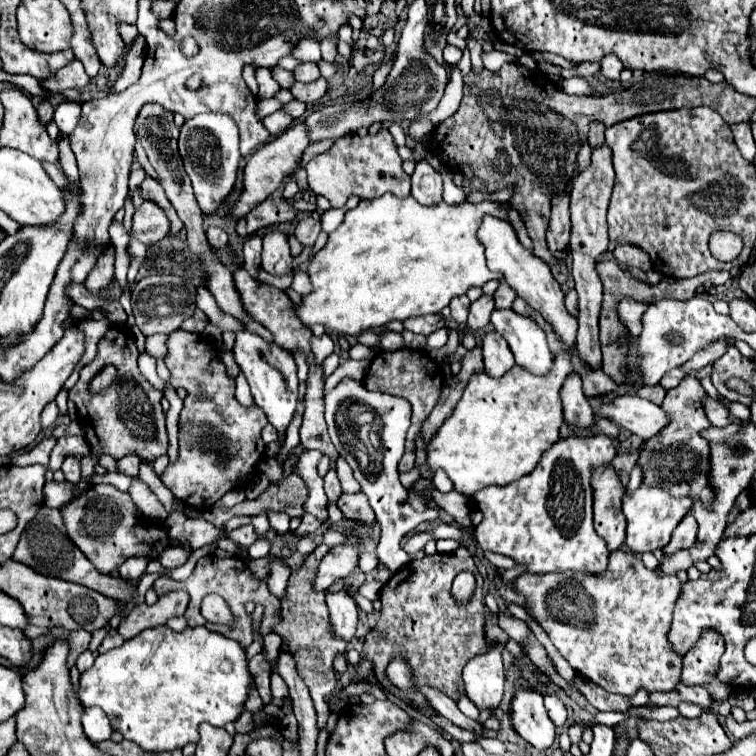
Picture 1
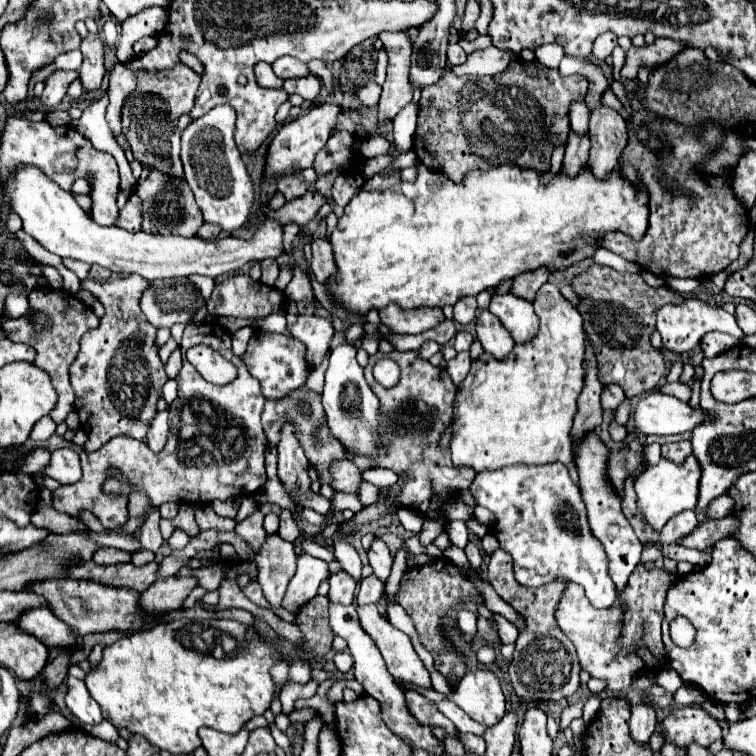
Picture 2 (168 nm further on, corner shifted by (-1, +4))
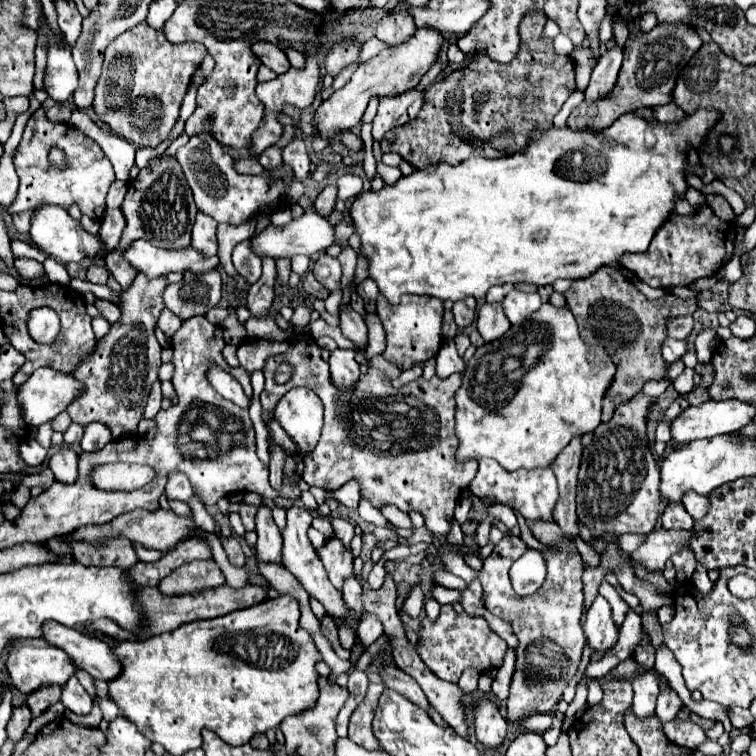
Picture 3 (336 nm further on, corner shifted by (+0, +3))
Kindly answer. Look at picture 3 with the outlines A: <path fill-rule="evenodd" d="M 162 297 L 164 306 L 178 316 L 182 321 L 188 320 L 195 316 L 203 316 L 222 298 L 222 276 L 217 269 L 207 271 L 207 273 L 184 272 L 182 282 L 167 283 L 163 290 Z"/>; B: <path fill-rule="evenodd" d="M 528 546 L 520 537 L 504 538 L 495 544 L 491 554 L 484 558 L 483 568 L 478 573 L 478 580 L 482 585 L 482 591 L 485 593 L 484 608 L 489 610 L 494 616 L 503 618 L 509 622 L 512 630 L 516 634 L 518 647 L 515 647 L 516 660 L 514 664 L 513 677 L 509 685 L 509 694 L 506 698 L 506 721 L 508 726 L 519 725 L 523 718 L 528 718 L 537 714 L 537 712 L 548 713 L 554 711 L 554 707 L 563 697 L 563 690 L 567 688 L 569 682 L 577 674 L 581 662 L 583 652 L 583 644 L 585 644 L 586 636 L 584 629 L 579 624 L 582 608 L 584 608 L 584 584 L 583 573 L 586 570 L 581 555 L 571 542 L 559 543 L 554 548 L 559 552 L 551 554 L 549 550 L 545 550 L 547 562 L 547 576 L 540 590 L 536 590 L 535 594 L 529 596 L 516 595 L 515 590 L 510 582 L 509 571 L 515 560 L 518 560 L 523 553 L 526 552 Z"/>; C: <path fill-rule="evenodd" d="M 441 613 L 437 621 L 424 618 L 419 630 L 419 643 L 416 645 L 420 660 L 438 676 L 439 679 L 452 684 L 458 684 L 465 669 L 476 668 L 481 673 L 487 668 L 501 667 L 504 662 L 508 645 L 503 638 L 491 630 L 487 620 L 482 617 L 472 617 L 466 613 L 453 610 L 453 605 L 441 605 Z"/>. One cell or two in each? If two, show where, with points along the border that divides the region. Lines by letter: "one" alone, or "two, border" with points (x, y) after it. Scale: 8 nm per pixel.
A: one
B: one
C: one

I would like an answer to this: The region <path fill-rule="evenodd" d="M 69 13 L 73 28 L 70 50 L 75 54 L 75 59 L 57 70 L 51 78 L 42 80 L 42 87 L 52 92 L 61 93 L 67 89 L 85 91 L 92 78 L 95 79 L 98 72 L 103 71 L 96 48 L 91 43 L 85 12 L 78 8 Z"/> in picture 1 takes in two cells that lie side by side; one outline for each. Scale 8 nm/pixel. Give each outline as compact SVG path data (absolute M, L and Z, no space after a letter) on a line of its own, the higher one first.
M78 8L76 11L69 11L69 13L73 28L70 50L73 51L76 59L82 61L86 73L95 79L98 72L103 71L103 68L97 56L96 48L91 43L91 34L89 27L87 27L87 20L85 20L86 14L82 8Z
M73 59L65 67L61 67L51 78L42 80L43 88L52 92L63 92L67 89L85 91L85 87L91 83L92 77L85 71L82 61Z

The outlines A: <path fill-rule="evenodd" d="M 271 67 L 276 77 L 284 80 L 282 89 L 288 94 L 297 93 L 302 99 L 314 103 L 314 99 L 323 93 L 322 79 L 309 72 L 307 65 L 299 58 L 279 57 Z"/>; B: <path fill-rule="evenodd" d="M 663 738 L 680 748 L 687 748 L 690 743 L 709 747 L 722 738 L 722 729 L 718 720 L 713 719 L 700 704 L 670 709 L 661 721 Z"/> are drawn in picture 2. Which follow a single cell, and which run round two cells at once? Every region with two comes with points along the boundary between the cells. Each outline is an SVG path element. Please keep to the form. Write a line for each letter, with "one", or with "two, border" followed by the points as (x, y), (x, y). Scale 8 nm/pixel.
A: two, border (309, 74), (296, 76), (284, 80)
B: one

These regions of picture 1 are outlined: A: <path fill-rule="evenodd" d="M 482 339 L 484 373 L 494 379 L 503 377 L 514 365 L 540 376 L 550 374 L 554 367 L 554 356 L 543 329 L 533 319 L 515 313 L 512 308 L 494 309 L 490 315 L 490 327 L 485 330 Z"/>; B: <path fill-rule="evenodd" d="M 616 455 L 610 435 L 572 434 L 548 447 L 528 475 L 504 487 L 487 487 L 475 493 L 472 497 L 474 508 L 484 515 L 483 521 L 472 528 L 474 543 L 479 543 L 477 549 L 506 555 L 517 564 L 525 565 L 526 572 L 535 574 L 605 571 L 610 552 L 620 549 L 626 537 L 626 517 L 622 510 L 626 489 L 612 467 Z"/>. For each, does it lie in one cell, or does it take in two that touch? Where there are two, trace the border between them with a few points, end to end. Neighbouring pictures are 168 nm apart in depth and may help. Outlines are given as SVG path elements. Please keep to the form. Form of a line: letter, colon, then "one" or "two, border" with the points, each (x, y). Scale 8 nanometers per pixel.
A: two, border (490, 327), (502, 336), (510, 348), (516, 364)
B: two, border (611, 466), (607, 465), (597, 468), (593, 472), (592, 480), (594, 530), (610, 551)

